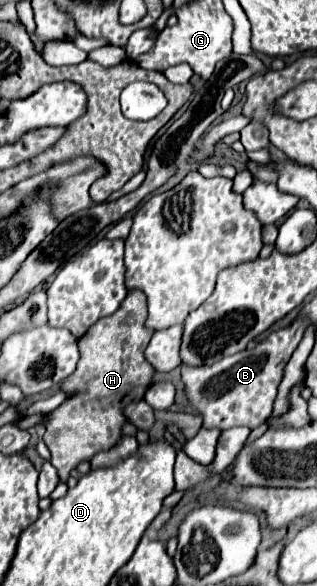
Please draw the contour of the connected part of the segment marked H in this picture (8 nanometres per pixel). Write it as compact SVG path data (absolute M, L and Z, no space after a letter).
M130 289L120 307L106 319L98 319L80 339L80 361L72 375L60 383L60 391L66 393L66 401L48 415L32 415L19 425L29 429L46 423L46 447L52 453L52 465L58 469L60 481L66 481L70 471L82 463L90 461L98 451L112 449L122 437L122 427L128 423L124 409L130 403L144 399L156 369L146 361L144 351L154 335L146 327L148 299L144 291Z

